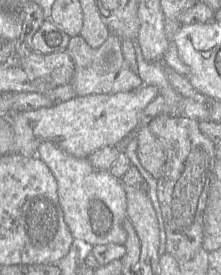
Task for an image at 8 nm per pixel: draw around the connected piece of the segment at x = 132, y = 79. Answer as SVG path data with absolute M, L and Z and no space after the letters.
M110 34L98 48L89 46L80 35L71 37L66 52L74 63L74 75L70 84L77 97L130 92L143 85L139 75L134 73L125 62L121 39L116 35Z

